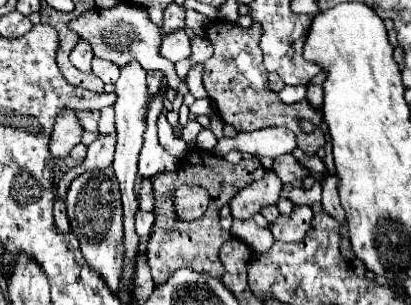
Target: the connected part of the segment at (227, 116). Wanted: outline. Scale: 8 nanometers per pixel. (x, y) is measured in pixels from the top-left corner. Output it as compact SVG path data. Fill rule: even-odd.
M216 19L208 23L206 37L214 45L214 55L202 65L204 67L202 83L224 123L232 125L236 131L256 131L264 127L288 127L290 131L294 131L298 147L302 151L312 155L320 147L324 147L324 133L320 129L320 121L322 121L320 111L312 109L306 101L284 105L280 97L268 89L268 79L266 79L268 73L264 71L264 65L262 65L262 55L258 47L260 29L256 27L256 23L250 29L242 29L238 23ZM302 119L308 119L310 123L314 123L316 129L312 131L312 135L304 135L300 127Z

